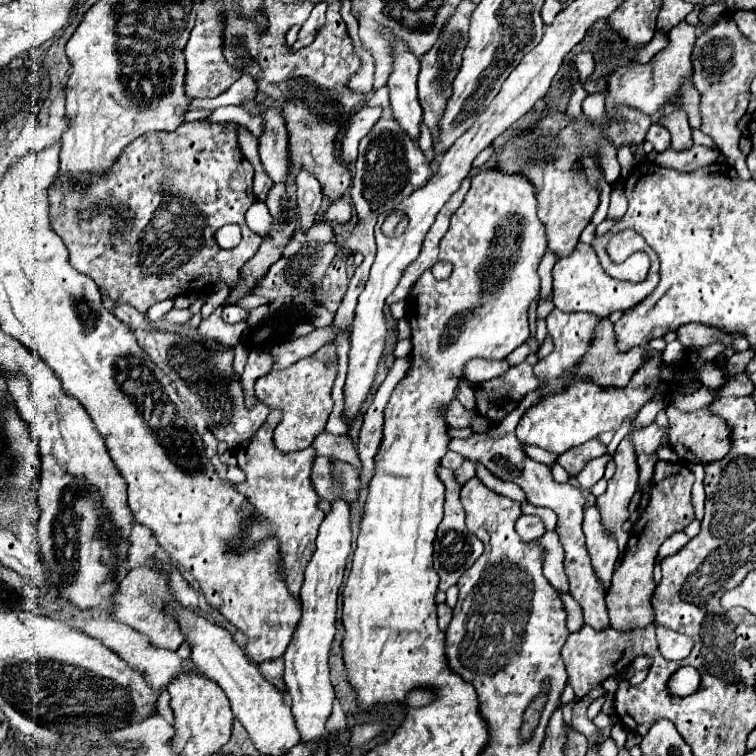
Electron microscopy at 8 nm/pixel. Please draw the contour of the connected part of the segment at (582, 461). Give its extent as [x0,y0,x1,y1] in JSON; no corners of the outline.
[558,438,606,476]

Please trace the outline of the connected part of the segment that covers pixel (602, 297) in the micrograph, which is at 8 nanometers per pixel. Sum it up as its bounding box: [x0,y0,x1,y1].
[554,242,660,318]

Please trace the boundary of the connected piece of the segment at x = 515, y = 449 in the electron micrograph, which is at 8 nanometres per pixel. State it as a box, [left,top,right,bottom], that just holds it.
[448,378,610,628]

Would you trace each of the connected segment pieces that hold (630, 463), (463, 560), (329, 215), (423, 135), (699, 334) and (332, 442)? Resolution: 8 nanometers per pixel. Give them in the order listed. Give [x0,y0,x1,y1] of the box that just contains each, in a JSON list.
[[596,434,638,550],[434,466,484,592],[323,197,352,223],[418,124,434,160],[678,322,744,348],[312,432,362,468]]

